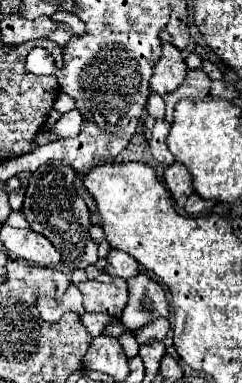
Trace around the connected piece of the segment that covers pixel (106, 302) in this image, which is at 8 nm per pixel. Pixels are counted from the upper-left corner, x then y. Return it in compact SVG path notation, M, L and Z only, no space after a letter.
M101 272L101 276L95 280L81 282L77 288L83 294L83 306L87 312L107 312L115 318L121 316L129 298L125 280L105 272Z

